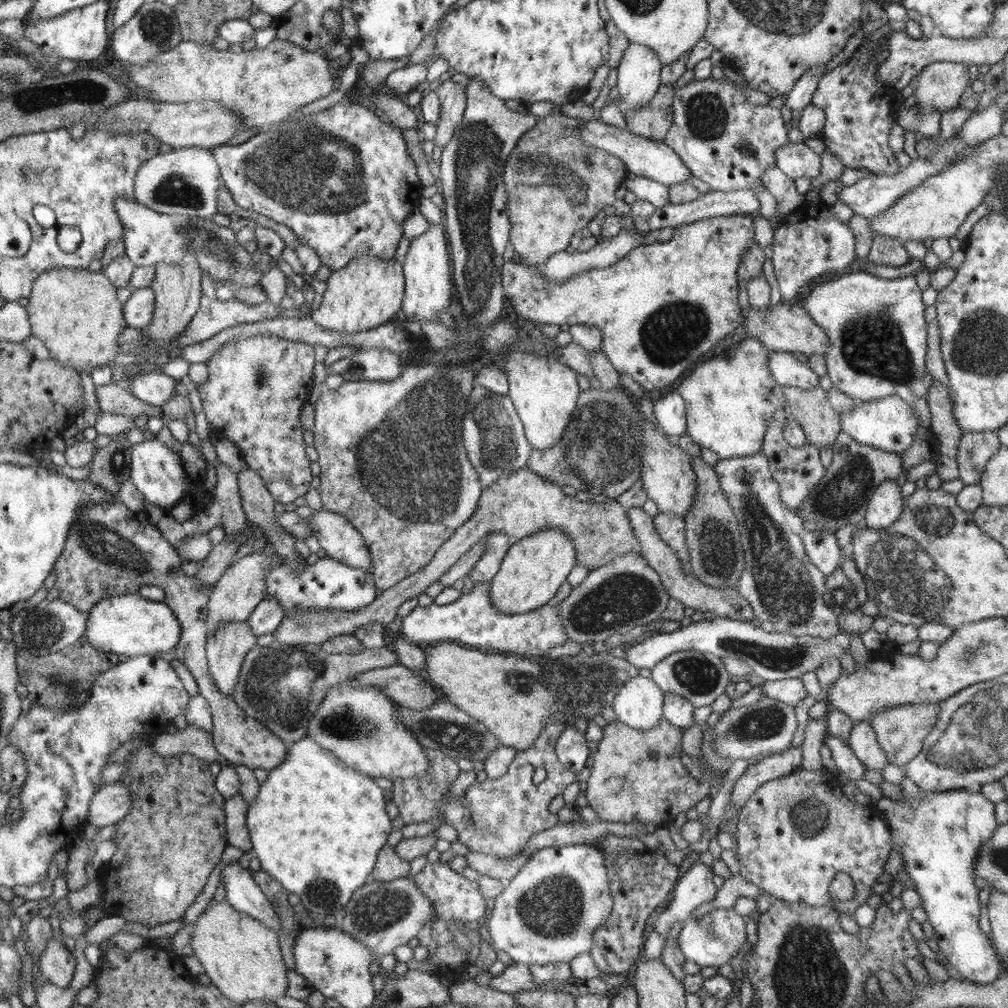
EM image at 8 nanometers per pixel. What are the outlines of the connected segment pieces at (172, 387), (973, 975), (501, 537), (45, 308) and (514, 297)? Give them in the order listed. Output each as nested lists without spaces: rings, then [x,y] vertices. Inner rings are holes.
[[[157,370],[134,377],[128,385],[129,392],[135,398],[162,407],[176,395],[177,381]]]
[[[975,789],[952,790],[942,792],[922,792],[922,796],[912,798],[904,793],[904,798],[888,798],[882,796],[874,804],[895,840],[894,850],[905,859],[905,870],[909,879],[916,883],[916,891],[922,896],[922,907],[928,915],[928,923],[934,927],[935,939],[939,950],[948,962],[970,983],[985,986],[998,981],[1004,974],[1002,962],[993,946],[991,938],[986,937],[979,927],[981,904],[980,890],[974,884],[973,865],[980,846],[994,835],[998,826],[995,816],[995,804]]]
[[[490,531],[485,538],[486,547],[482,557],[474,563],[472,572],[467,574],[474,583],[491,582],[511,546],[510,535],[504,534],[504,531]]]
[[[50,268],[34,280],[34,286],[28,296],[28,319],[31,334],[38,337],[49,350],[50,357],[62,366],[74,368],[78,373],[91,375],[94,369],[112,366],[116,355],[120,353],[118,336],[124,332],[127,324],[124,321],[122,303],[116,297],[116,290],[108,277],[99,271],[90,272],[80,268]]]
[[[731,214],[722,216],[713,216],[703,218],[694,222],[682,223],[676,227],[674,235],[668,240],[663,240],[661,243],[651,245],[638,245],[634,249],[630,249],[628,254],[625,254],[618,262],[608,268],[592,268],[586,270],[582,274],[574,274],[574,278],[566,280],[566,282],[550,282],[542,276],[541,268],[536,266],[528,266],[523,261],[514,262],[506,261],[501,270],[502,288],[504,289],[505,297],[510,298],[511,305],[517,314],[521,314],[526,320],[532,320],[535,323],[544,323],[547,325],[562,325],[562,324],[580,324],[588,326],[598,326],[602,330],[603,354],[608,358],[614,370],[618,373],[624,373],[628,378],[638,383],[638,386],[644,388],[644,392],[655,391],[661,388],[670,388],[670,384],[680,380],[680,376],[684,374],[684,370],[692,368],[692,364],[706,352],[718,351],[719,344],[722,339],[736,330],[742,325],[742,313],[738,302],[738,292],[740,292],[740,283],[738,283],[738,264],[742,262],[742,256],[757,244],[754,239],[754,219],[749,215]]]

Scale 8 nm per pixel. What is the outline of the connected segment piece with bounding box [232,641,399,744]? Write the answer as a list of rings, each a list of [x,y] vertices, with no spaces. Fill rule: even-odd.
[[[273,641],[261,648],[256,644],[253,653],[244,658],[232,700],[246,715],[258,719],[278,738],[290,744],[305,736],[310,717],[316,713],[330,687],[359,673],[398,664],[398,653],[388,645],[365,648],[360,654],[349,655],[332,654],[318,645],[288,647]]]

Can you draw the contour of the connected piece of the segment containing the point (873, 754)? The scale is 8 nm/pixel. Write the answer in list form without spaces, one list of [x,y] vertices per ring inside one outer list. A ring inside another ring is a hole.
[[[856,722],[846,742],[866,768],[880,771],[889,763],[886,752],[882,750],[882,745],[878,743],[876,733],[868,722]]]

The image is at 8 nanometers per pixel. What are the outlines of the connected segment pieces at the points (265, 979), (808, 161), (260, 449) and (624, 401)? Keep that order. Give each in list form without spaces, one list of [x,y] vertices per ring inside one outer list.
[[[212,900],[205,912],[194,923],[194,934],[190,944],[193,954],[201,962],[206,975],[210,977],[211,985],[216,986],[220,992],[236,1004],[250,1001],[275,1002],[276,998],[286,995],[289,988],[286,964],[282,960],[277,934],[268,926],[253,920],[246,914],[233,910],[226,902]]]
[[[805,143],[786,144],[775,151],[777,168],[793,179],[820,175],[821,156]]]
[[[260,334],[246,340],[230,340],[206,364],[208,382],[198,385],[206,419],[242,452],[244,462],[266,485],[275,503],[292,504],[297,498],[304,497],[310,490],[312,471],[305,451],[303,433],[305,428],[300,422],[300,412],[309,403],[314,386],[315,349],[311,344],[284,340],[278,336]]]
[[[624,389],[581,391],[578,409],[560,442],[546,450],[532,449],[525,467],[556,486],[572,486],[576,491],[616,499],[642,476],[644,446],[639,408],[637,399]]]

